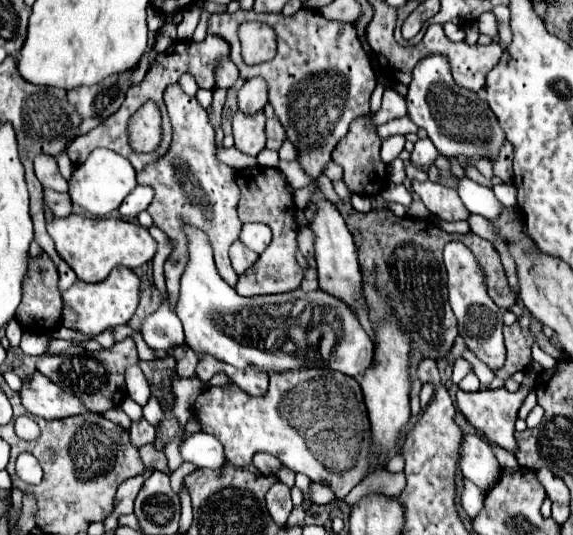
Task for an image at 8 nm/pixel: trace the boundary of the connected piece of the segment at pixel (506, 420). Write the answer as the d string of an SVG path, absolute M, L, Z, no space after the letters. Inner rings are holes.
M525 375L521 387L515 393L509 393L507 389L499 387L499 389L485 389L485 391L475 391L475 393L467 393L467 391L457 391L457 401L459 401L459 409L463 411L463 415L467 417L467 421L477 427L479 431L483 431L487 435L489 441L493 441L495 445L507 449L507 451L515 451L515 421L517 421L517 411L523 405L527 393L533 389L533 381L529 375Z

